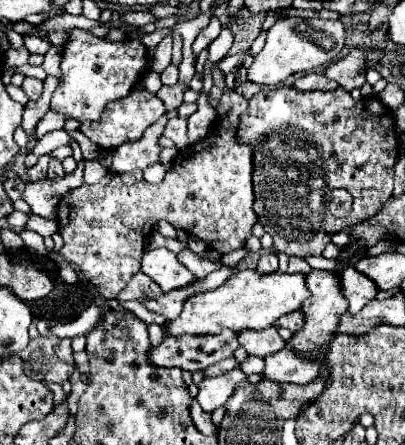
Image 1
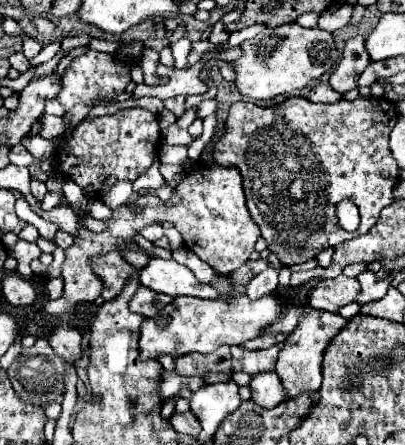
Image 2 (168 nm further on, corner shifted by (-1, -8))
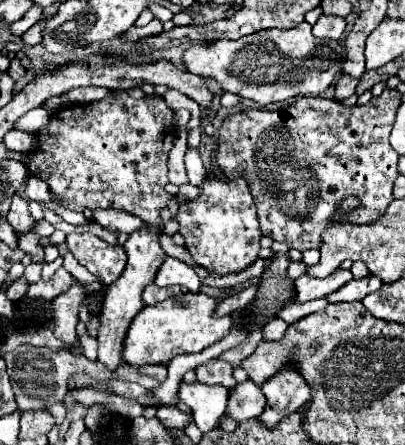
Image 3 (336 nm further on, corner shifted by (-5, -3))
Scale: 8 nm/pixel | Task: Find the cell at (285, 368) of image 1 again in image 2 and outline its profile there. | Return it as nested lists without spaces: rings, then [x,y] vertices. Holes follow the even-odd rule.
[[[262,372],[250,380],[252,400],[262,408],[274,408],[284,400],[284,388],[276,372]]]

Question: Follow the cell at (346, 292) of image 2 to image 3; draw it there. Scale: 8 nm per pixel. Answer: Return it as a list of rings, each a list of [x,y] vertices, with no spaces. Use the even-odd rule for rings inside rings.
[[[336,269],[334,273],[330,273],[324,279],[312,279],[312,277],[302,275],[300,279],[294,281],[296,301],[304,303],[304,301],[312,301],[312,299],[324,299],[330,293],[344,287],[348,281],[352,281],[352,273],[344,271],[344,269]]]

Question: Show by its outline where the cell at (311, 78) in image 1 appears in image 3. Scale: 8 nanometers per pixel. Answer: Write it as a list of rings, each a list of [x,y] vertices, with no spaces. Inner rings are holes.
[[[342,75],[342,77],[336,81],[336,85],[334,85],[334,99],[336,99],[336,101],[348,99],[348,97],[354,93],[356,85],[358,85],[358,79],[352,79],[352,77],[348,77],[348,75]]]

